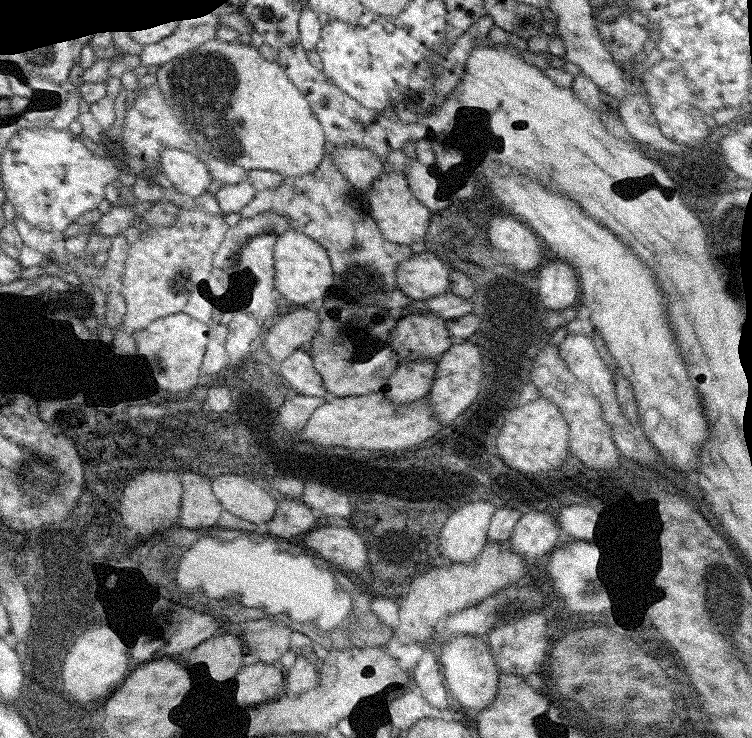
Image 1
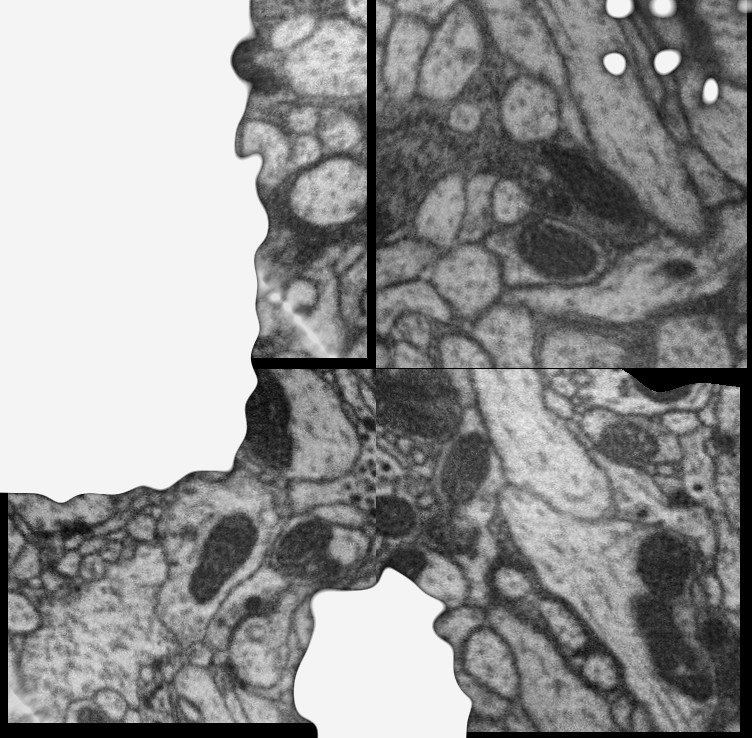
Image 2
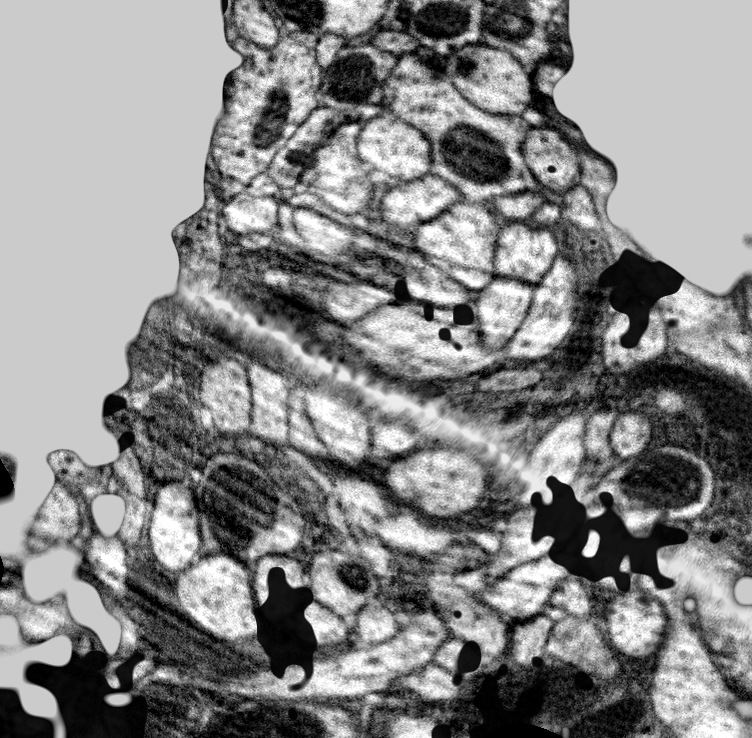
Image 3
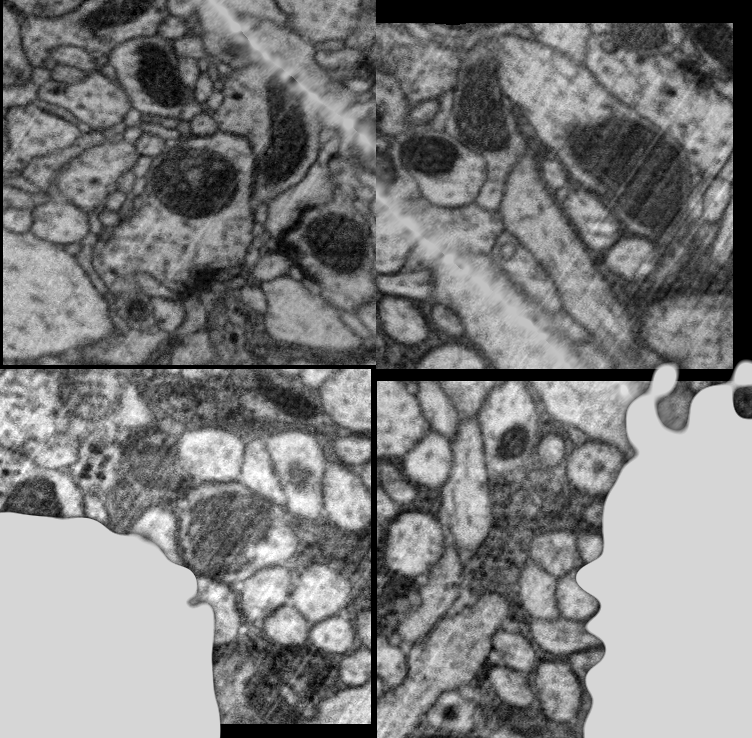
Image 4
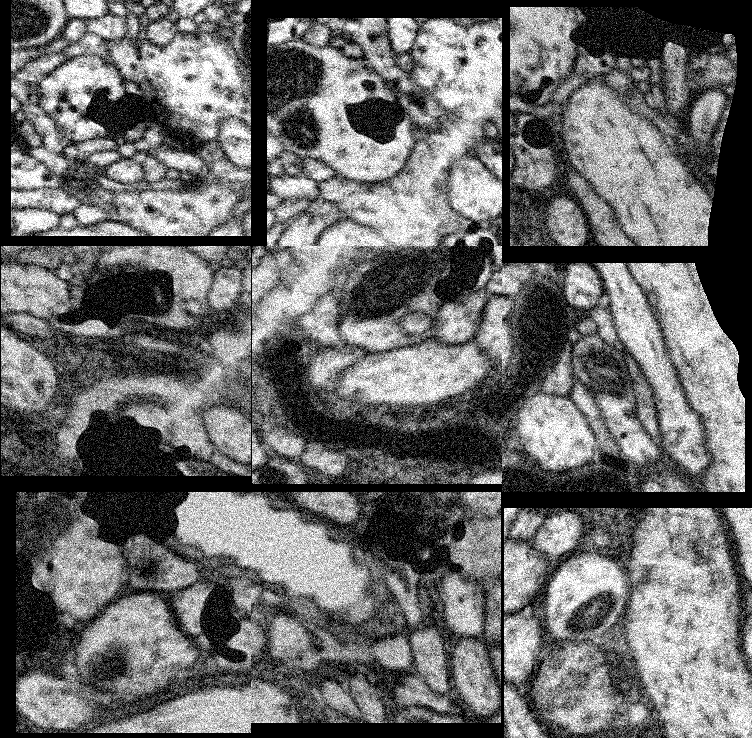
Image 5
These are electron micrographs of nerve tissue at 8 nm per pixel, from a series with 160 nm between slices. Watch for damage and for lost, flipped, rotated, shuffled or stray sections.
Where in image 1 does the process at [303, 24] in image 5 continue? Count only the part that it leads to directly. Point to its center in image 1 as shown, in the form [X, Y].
[197, 28]

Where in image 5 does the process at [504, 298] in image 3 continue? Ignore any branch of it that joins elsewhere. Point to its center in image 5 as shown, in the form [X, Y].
[456, 322]

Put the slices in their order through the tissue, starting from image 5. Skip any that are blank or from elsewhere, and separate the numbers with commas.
5, 1, 3, 2, 4

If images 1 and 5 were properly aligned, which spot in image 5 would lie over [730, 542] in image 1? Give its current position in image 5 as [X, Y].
[733, 568]

